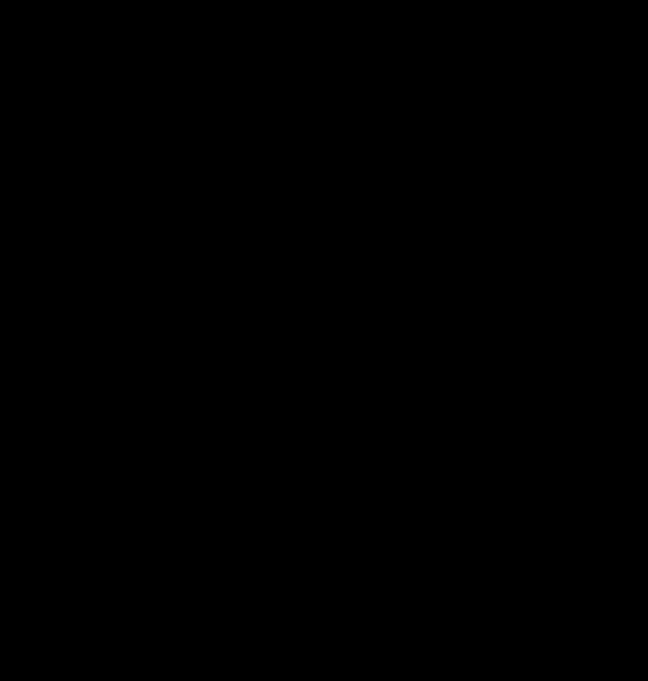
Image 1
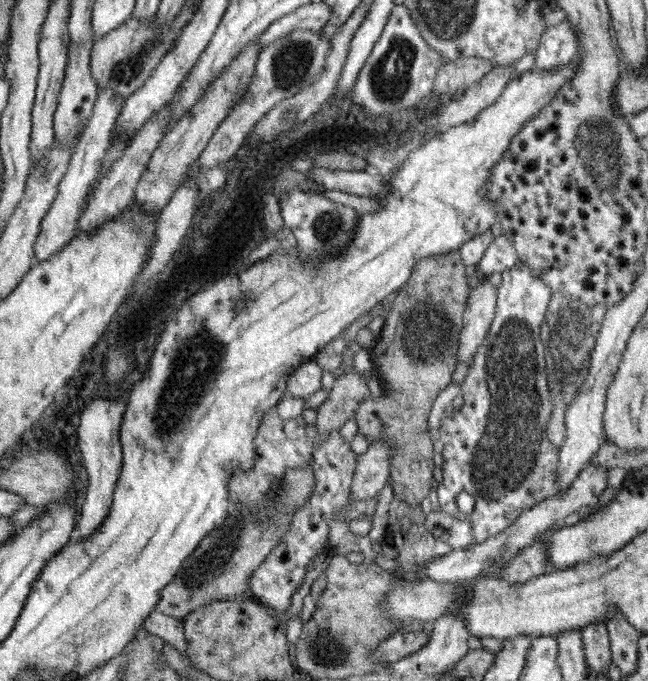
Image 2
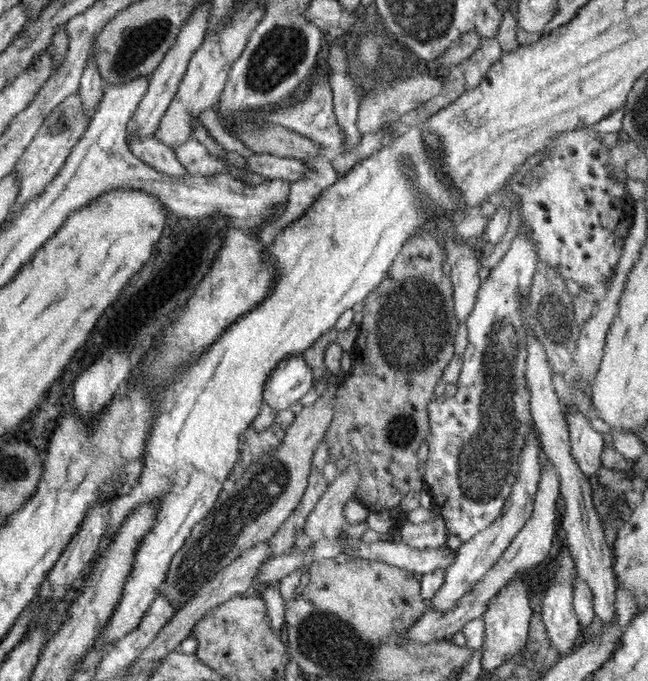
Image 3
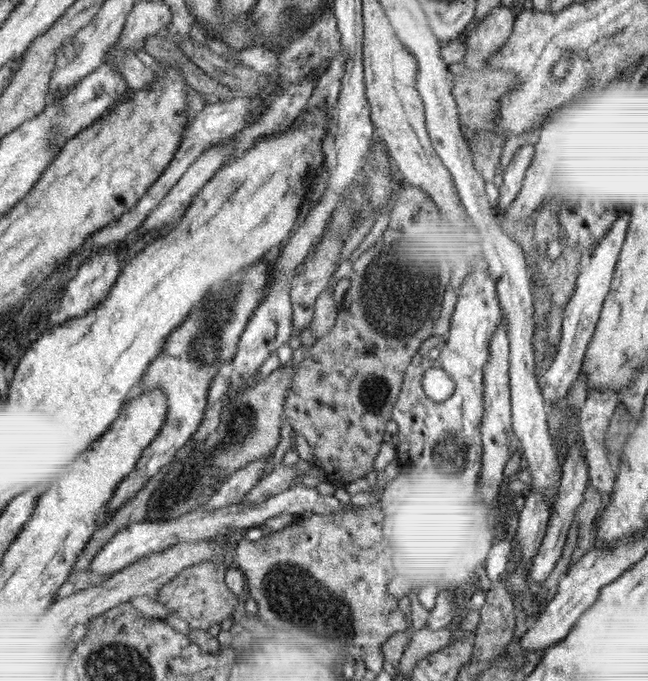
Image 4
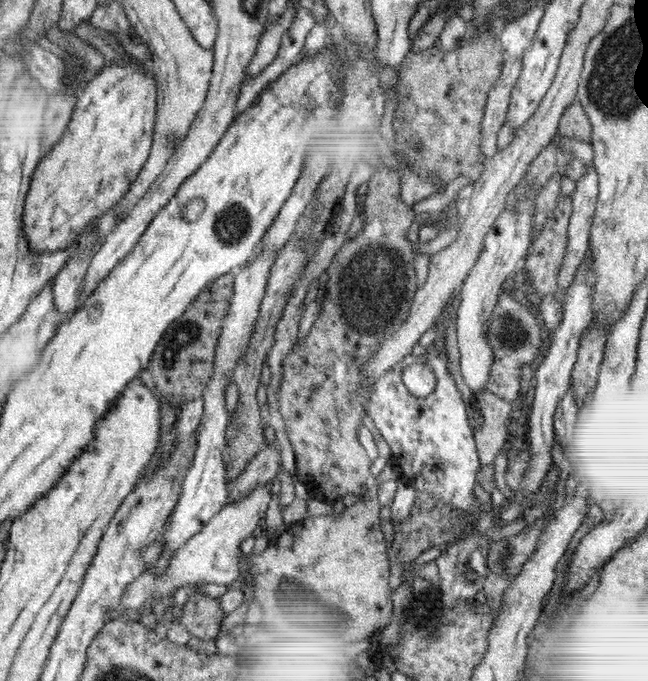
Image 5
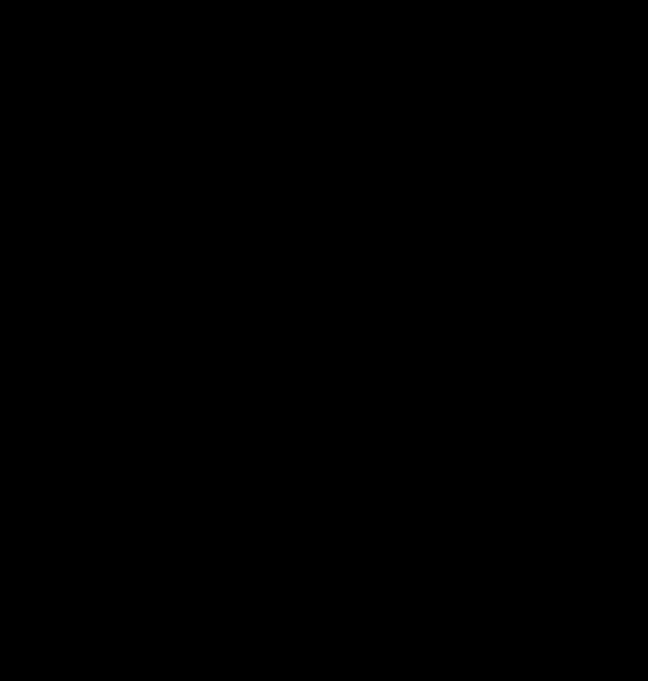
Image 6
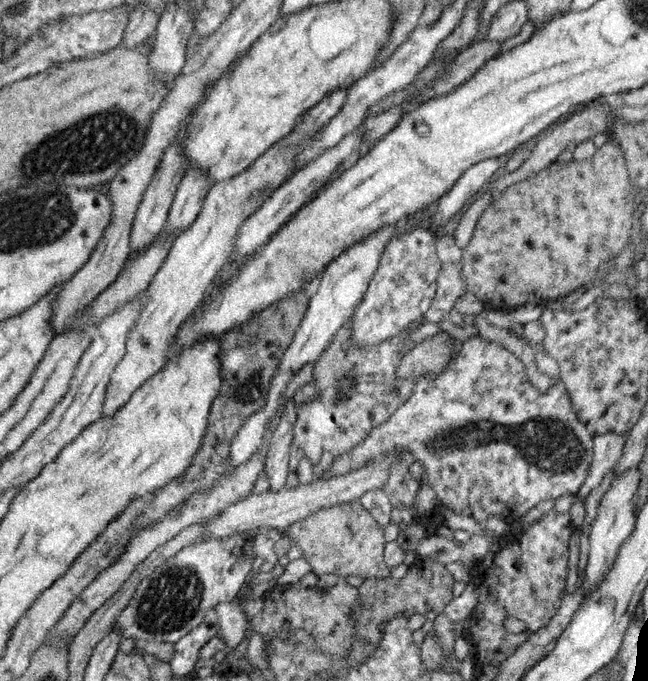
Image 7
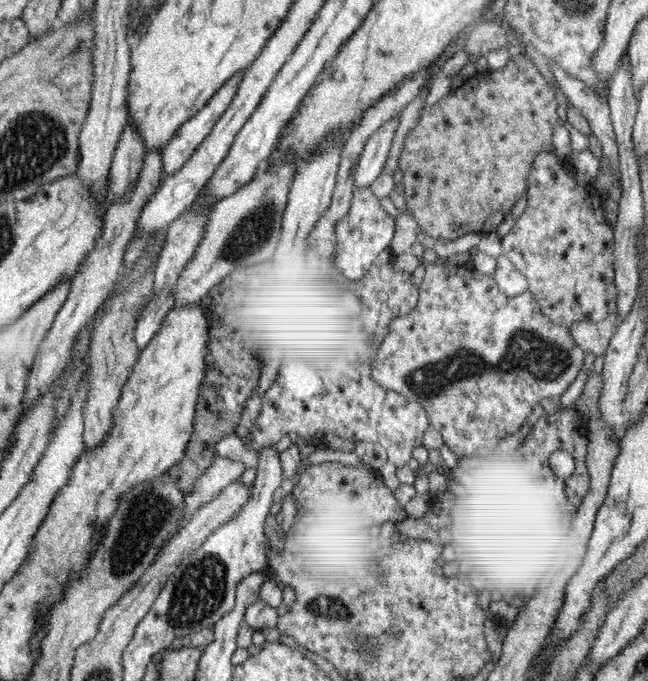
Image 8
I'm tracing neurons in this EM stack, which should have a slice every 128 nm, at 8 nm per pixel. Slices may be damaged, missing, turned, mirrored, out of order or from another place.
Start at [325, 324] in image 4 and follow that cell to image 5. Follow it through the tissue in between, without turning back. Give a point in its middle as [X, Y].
[286, 337]

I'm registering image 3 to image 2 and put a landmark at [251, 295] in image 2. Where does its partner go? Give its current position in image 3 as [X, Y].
[235, 291]

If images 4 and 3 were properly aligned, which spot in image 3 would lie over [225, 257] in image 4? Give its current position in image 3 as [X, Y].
[237, 312]

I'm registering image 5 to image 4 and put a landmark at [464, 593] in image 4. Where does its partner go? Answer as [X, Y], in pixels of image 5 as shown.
[462, 585]

